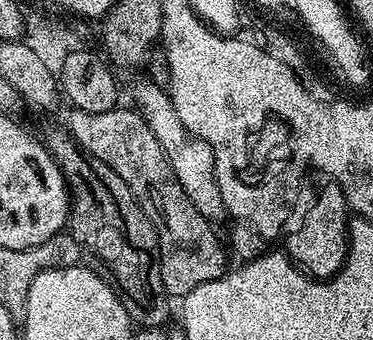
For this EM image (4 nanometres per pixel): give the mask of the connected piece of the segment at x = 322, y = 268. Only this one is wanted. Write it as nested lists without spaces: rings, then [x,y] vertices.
[[[328,184],[319,191],[322,195],[322,204],[313,201],[311,208],[305,211],[304,228],[294,231],[288,238],[285,251],[291,261],[313,279],[329,279],[346,263],[346,254],[349,248],[349,221],[350,212],[346,207],[346,199],[343,192],[335,184]]]

